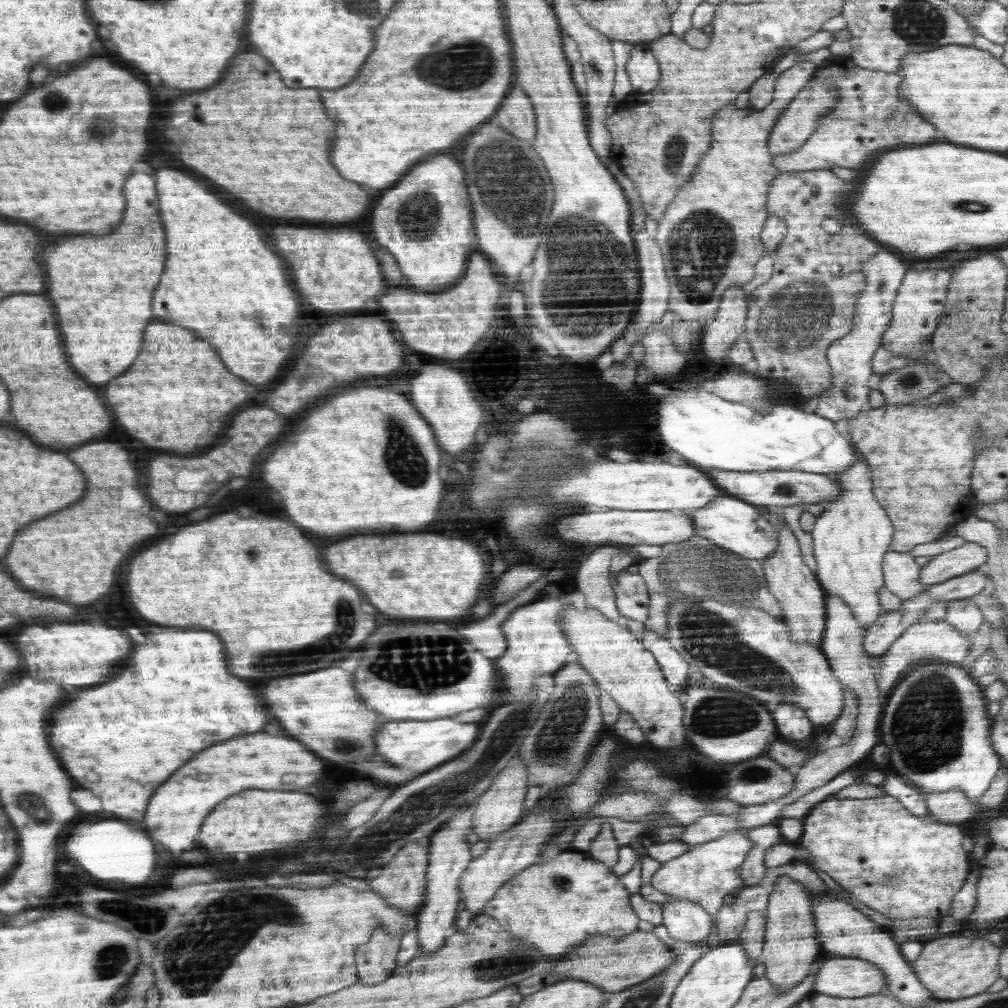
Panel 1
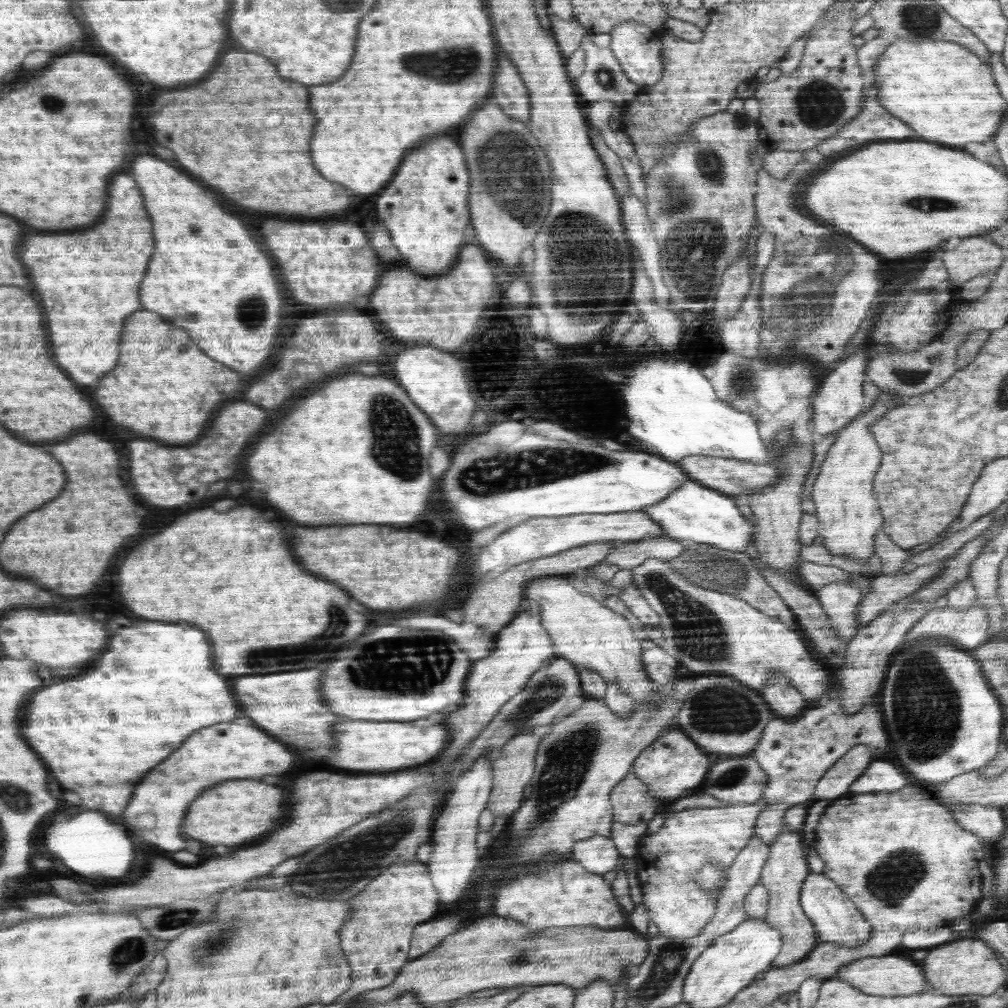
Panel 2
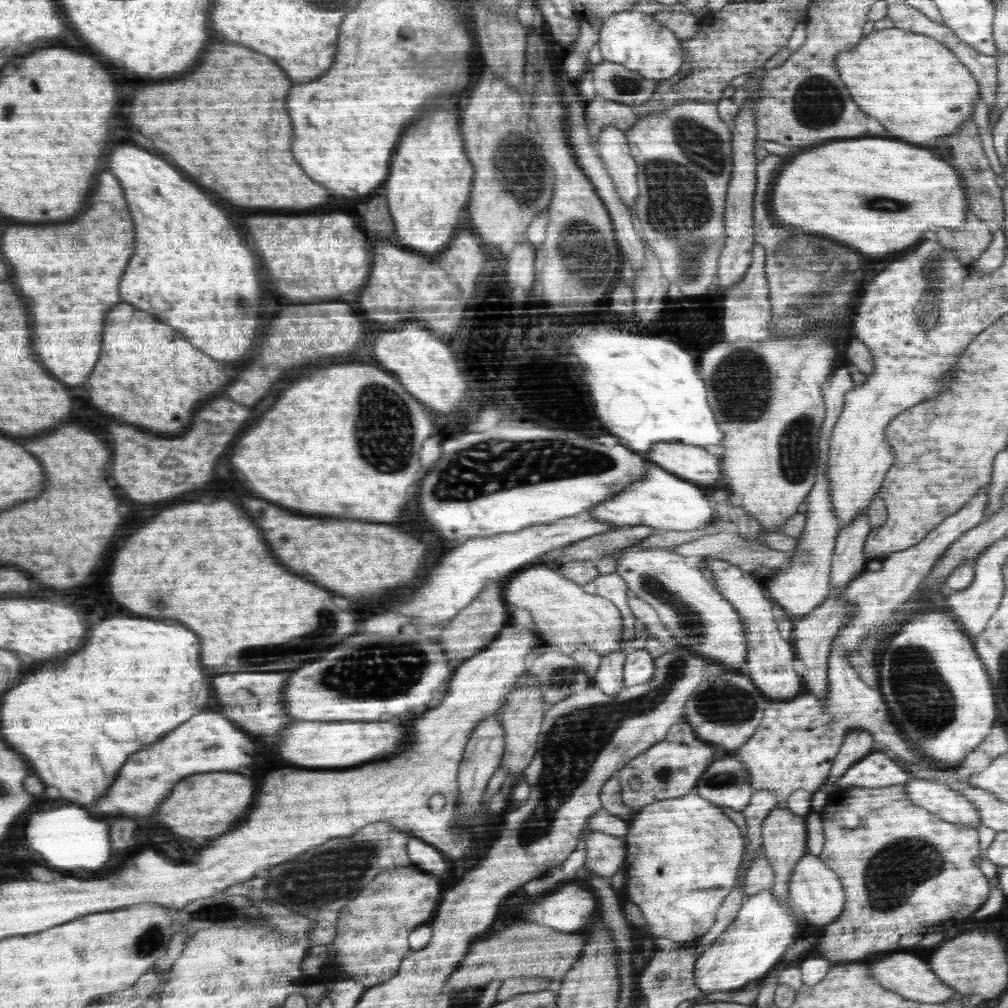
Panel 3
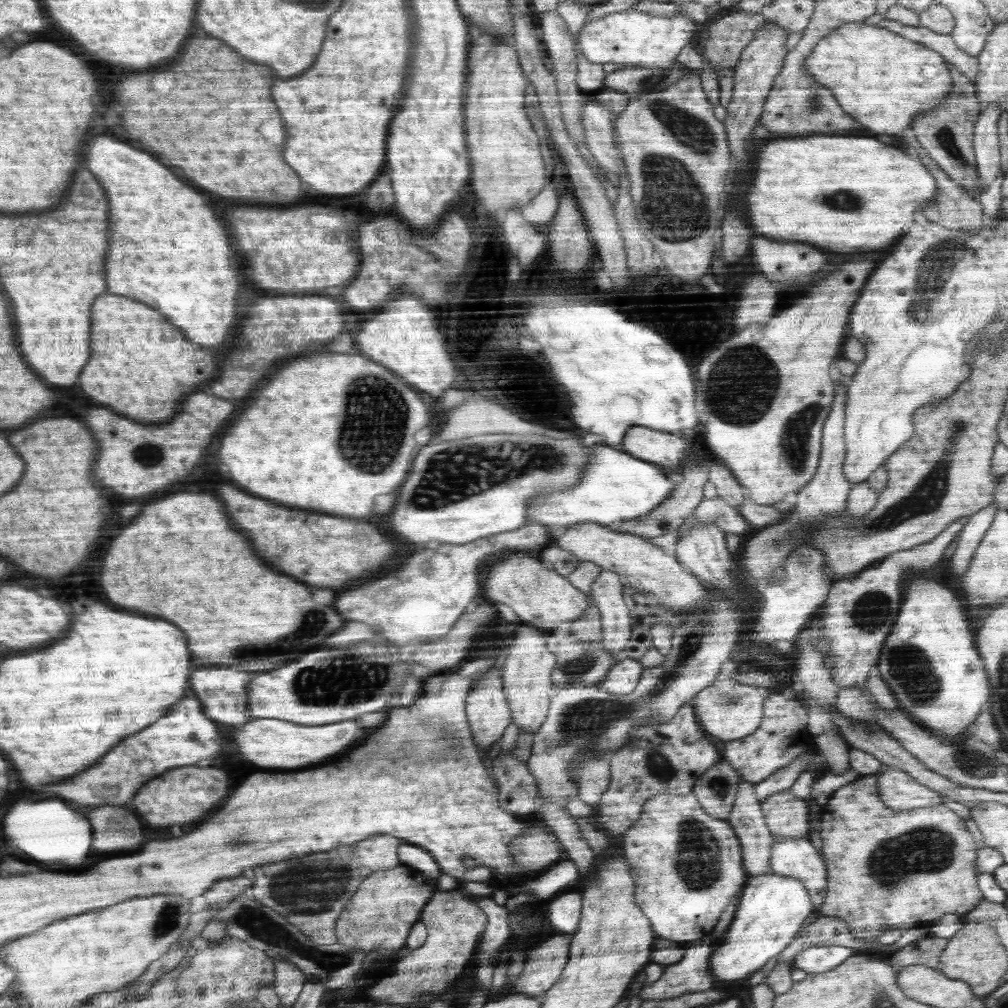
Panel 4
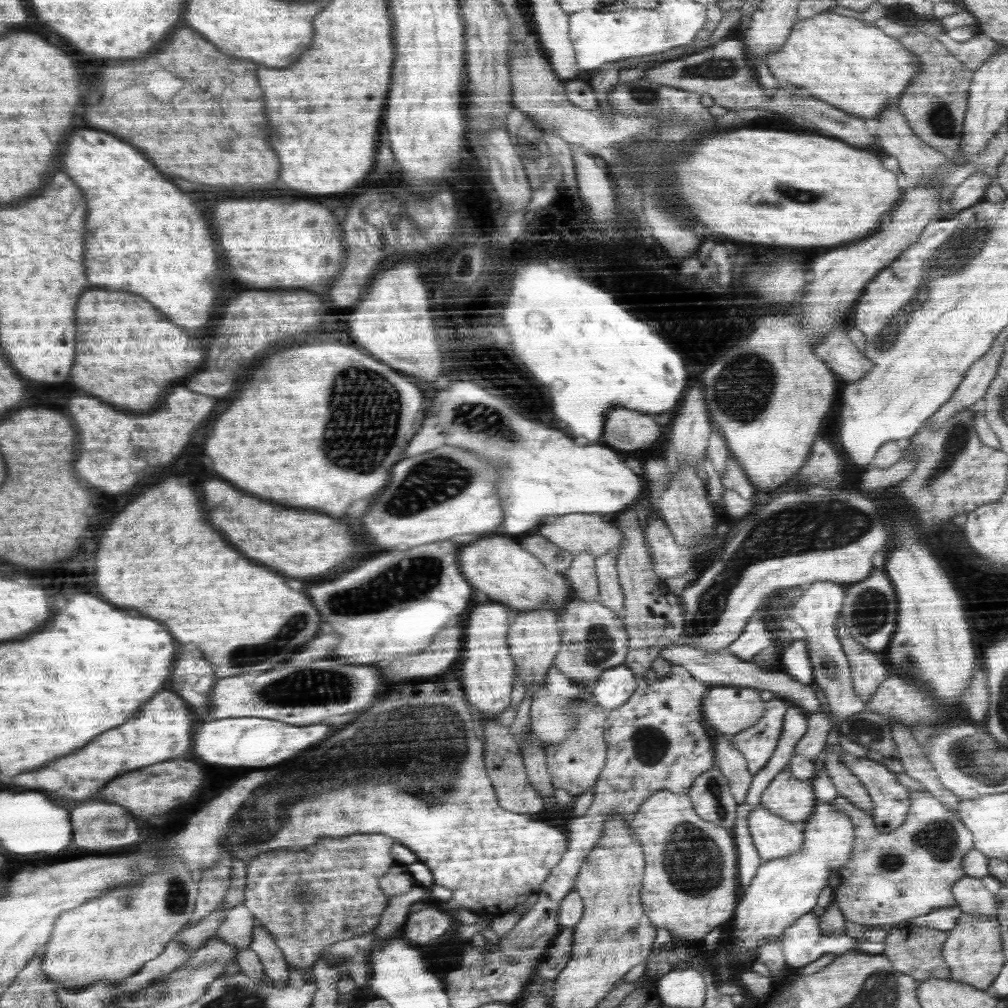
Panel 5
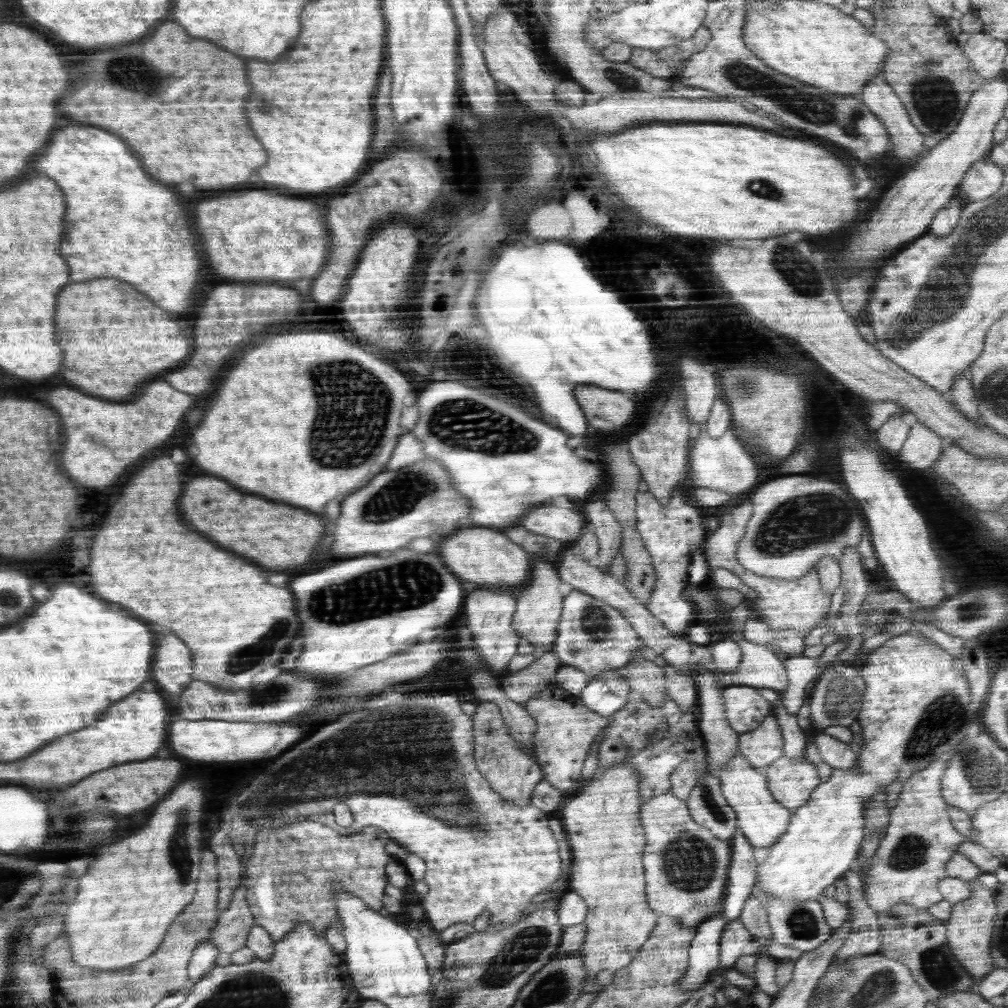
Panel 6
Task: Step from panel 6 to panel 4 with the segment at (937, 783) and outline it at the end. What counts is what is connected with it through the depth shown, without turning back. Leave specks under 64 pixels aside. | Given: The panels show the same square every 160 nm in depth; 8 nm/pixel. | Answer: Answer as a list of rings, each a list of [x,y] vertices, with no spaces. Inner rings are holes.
[[[861,775],[852,782],[838,788],[833,792],[828,802],[820,810],[822,815],[820,837],[822,837],[822,854],[826,859],[827,867],[829,868],[829,886],[827,890],[827,902],[818,910],[819,915],[832,916],[841,918],[851,930],[851,933],[857,938],[862,939],[863,942],[875,943],[875,938],[882,936],[882,934],[892,929],[909,929],[916,926],[923,926],[930,924],[932,921],[940,920],[948,914],[956,914],[966,916],[976,908],[984,900],[983,891],[976,886],[976,842],[974,836],[964,824],[964,819],[958,814],[954,813],[945,805],[929,806],[922,808],[915,808],[910,810],[892,810],[888,808],[875,795],[874,776]]]

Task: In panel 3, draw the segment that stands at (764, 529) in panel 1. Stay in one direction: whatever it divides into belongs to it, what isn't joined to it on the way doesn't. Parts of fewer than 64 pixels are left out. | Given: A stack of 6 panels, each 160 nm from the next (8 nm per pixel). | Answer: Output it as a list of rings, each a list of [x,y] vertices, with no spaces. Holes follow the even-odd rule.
[[[650,465],[647,468],[647,477],[632,481],[622,493],[616,493],[614,498],[608,498],[606,502],[587,512],[594,518],[612,522],[618,527],[646,525],[667,531],[703,529],[711,525],[714,508],[704,498],[704,492],[694,482],[686,480],[658,465]]]

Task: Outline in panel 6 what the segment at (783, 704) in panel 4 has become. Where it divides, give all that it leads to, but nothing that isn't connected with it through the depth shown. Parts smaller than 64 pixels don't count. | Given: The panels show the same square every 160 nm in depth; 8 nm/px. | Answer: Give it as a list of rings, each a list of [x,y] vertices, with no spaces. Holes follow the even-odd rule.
[[[775,716],[764,718],[758,729],[739,735],[741,753],[756,769],[763,770],[783,754],[783,736]]]

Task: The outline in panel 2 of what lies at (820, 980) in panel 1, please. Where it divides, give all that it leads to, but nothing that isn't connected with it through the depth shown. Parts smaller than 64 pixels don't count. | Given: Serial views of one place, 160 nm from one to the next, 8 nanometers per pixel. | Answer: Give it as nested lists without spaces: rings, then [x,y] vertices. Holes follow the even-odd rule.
[[[900,954],[861,958],[849,962],[839,969],[839,973],[835,975],[834,980],[840,980],[840,982],[855,986],[858,990],[864,991],[864,994],[879,997],[910,996],[912,994],[922,994],[932,989],[923,974],[922,966]]]

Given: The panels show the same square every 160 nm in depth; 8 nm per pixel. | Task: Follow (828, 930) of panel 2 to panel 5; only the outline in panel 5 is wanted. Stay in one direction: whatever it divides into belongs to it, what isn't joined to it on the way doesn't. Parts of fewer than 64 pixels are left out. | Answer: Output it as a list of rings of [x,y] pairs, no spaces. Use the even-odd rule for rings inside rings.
[[[761,804],[749,812],[749,834],[763,861],[800,854],[807,840],[802,823],[788,822]]]

